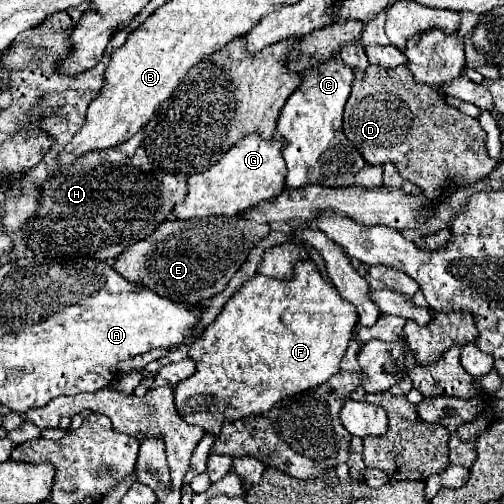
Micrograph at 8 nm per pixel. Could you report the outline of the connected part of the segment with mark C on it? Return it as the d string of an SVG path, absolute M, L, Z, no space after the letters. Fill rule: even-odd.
M330 58L316 68L302 72L304 82L286 100L278 116L276 132L286 140L284 160L288 166L288 188L300 188L306 184L318 186L354 186L354 176L360 168L368 166L364 156L346 138L342 128L344 104L350 96L350 84L354 80L352 70L344 68L340 58Z

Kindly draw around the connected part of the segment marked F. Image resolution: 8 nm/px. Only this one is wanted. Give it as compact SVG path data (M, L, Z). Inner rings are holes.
M304 260L300 264L296 264L294 268L294 278L284 282L284 280L274 280L274 278L268 278L268 276L262 276L262 274L256 274L252 280L246 280L242 284L242 288L226 302L226 306L222 308L222 312L216 316L216 320L204 330L204 334L200 338L194 340L194 344L190 346L190 358L196 362L196 374L182 380L180 384L176 384L174 388L174 404L176 404L176 410L178 414L188 422L188 424L196 424L200 428L204 428L206 432L210 434L220 434L220 426L224 420L236 420L236 418L248 418L248 416L258 416L258 414L268 414L268 410L284 400L286 396L296 396L296 394L302 394L310 388L316 388L320 384L324 384L326 380L330 380L332 376L336 376L340 372L340 360L346 352L346 346L352 338L352 328L354 324L358 322L358 316L356 316L356 308L352 308L350 302L346 302L344 298L338 296L336 288L332 288L328 282L322 280L318 268L314 266L312 260Z

